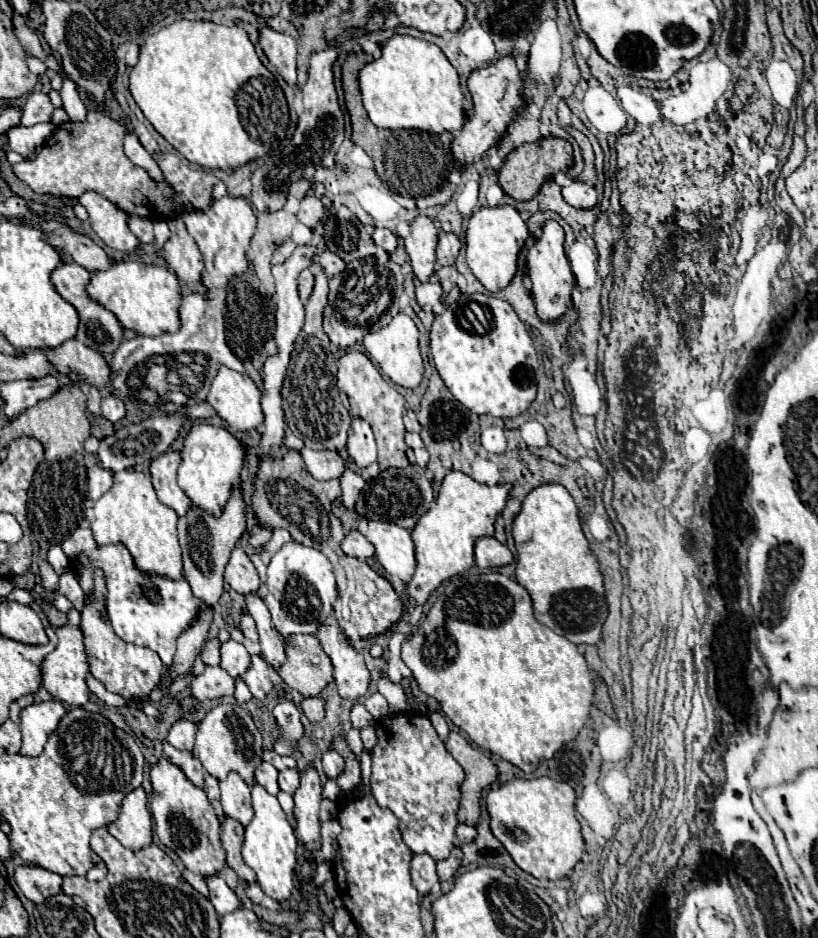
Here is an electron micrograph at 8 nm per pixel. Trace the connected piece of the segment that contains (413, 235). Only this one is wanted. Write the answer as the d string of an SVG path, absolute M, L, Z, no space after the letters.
M416 217L410 229L410 235L404 239L404 247L414 269L414 275L424 283L434 273L436 267L436 249L438 229L432 219Z

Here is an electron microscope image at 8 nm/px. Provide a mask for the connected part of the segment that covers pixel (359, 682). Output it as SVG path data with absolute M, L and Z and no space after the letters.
M320 625L320 629L314 635L318 637L324 653L332 659L334 681L336 681L340 697L358 699L358 697L366 695L368 683L370 683L370 673L364 665L362 653L354 651L348 645L348 639L340 633L338 627Z

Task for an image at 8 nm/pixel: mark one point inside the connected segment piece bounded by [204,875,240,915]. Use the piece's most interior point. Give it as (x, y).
(224, 900)

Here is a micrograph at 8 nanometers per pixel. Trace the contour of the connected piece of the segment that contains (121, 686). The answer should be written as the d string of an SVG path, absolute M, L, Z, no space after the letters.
M94 573L94 603L84 605L82 609L82 633L84 633L84 647L90 665L90 673L112 693L122 695L124 699L138 699L150 695L150 691L160 683L160 675L164 665L160 657L152 649L138 649L132 643L122 641L114 629L100 617L100 611L106 603L106 587L102 581L102 573Z

